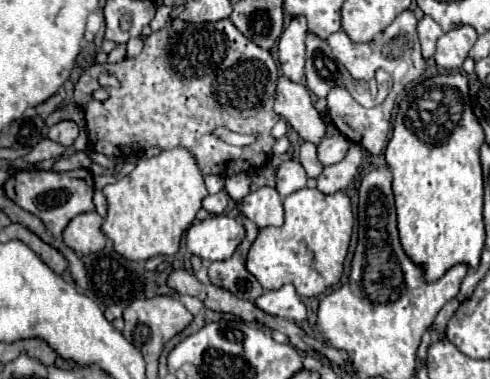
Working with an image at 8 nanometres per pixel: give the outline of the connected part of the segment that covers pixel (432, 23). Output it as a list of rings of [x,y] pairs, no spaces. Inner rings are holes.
[[[424,16],[422,20],[418,20],[416,32],[418,32],[420,44],[422,44],[422,56],[428,60],[428,58],[434,54],[436,40],[438,40],[444,32],[442,32],[442,28],[438,26],[438,22],[436,22],[434,18],[430,18],[430,16]]]

